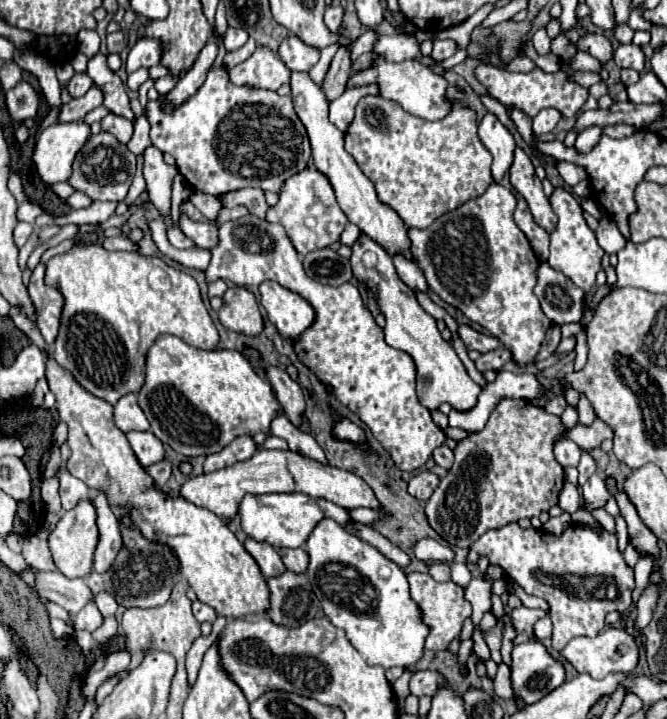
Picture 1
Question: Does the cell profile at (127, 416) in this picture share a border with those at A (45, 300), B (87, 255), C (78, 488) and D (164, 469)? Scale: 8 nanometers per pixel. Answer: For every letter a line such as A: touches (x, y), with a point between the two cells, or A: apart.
A: apart
B: touches (125, 395)
C: apart
D: apart

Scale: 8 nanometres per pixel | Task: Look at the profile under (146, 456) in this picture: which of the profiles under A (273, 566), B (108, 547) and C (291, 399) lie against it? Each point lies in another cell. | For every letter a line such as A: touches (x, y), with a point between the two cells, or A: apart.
A: apart
B: apart
C: apart

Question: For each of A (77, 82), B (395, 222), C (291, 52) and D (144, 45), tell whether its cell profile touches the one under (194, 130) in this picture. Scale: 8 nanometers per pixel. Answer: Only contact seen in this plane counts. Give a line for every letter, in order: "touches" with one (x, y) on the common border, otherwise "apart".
A: apart
B: touches (304, 127)
C: apart
D: apart

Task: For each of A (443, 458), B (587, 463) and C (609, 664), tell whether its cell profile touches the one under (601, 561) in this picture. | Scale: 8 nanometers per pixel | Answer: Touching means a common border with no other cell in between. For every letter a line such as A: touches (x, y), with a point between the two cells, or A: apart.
A: apart
B: apart
C: touches (584, 635)

